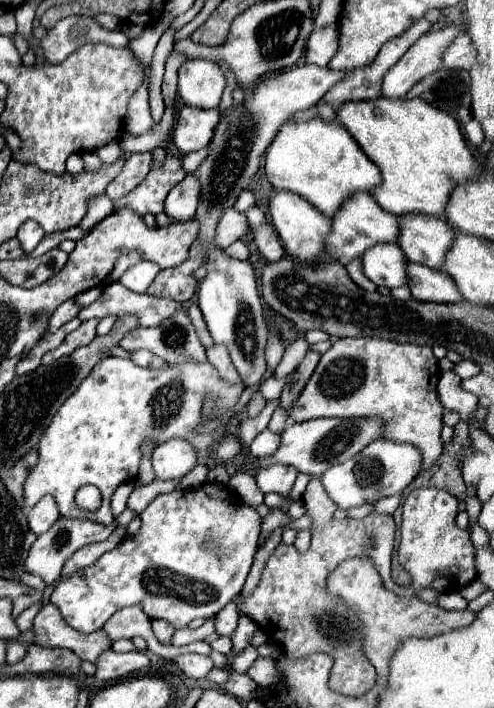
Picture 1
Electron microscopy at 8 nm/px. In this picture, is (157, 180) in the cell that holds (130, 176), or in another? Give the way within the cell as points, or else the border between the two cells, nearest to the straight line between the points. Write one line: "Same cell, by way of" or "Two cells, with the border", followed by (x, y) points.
Two cells, with the border (113, 202), (131, 193), (144, 181), (146, 175), (152, 170)

